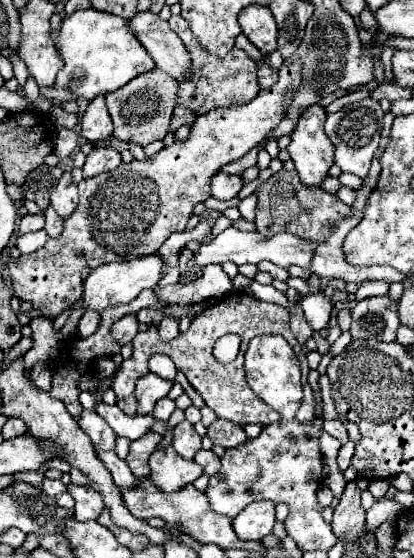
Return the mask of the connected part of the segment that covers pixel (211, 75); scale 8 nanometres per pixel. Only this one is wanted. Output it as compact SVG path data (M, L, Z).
M171 16L169 18L169 26L171 26L171 30L175 30L179 34L179 38L183 40L185 48L189 50L189 54L193 58L193 66L197 66L197 70L195 68L191 70L193 72L191 78L179 82L179 90L177 90L177 96L179 96L177 104L179 106L187 106L195 114L207 114L209 110L215 110L215 108L249 102L255 94L259 94L257 64L243 50L233 48L221 60L221 58L215 58L213 54L207 54L203 48L199 48L199 42L195 42L187 22L181 16Z

